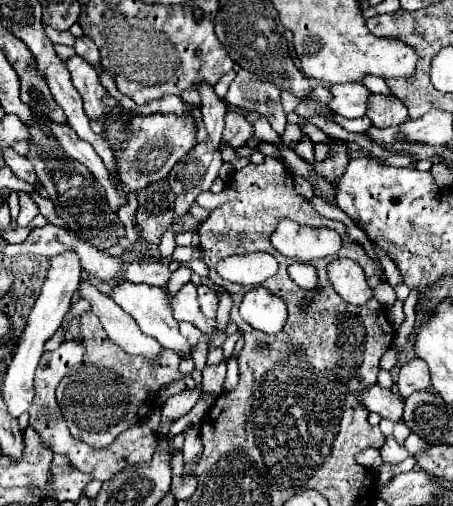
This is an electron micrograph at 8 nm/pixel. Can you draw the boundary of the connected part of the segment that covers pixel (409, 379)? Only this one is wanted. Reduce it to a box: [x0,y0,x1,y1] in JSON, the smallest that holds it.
[396,358,434,398]

